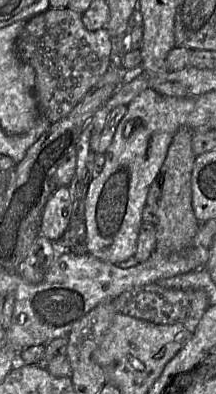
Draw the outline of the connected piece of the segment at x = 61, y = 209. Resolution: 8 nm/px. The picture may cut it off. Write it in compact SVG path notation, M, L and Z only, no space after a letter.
M61 186L48 199L41 218L40 234L59 242L72 214L72 196L67 186Z

